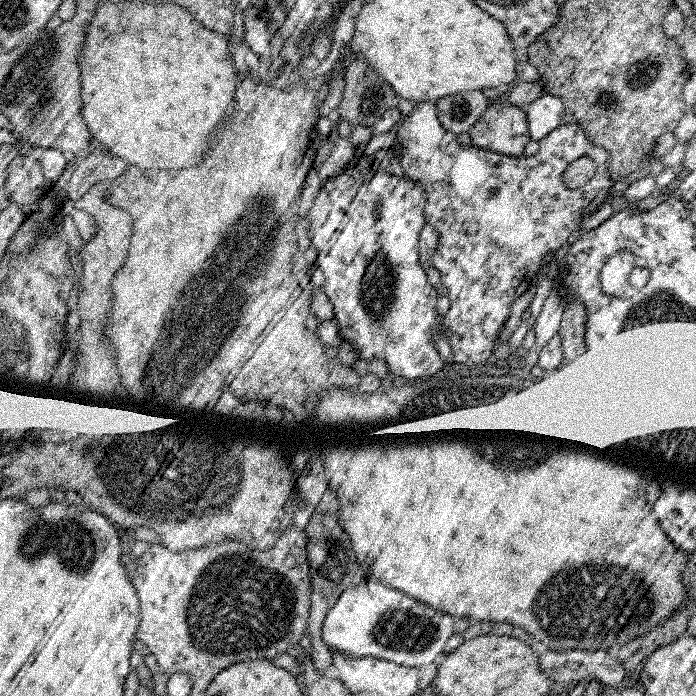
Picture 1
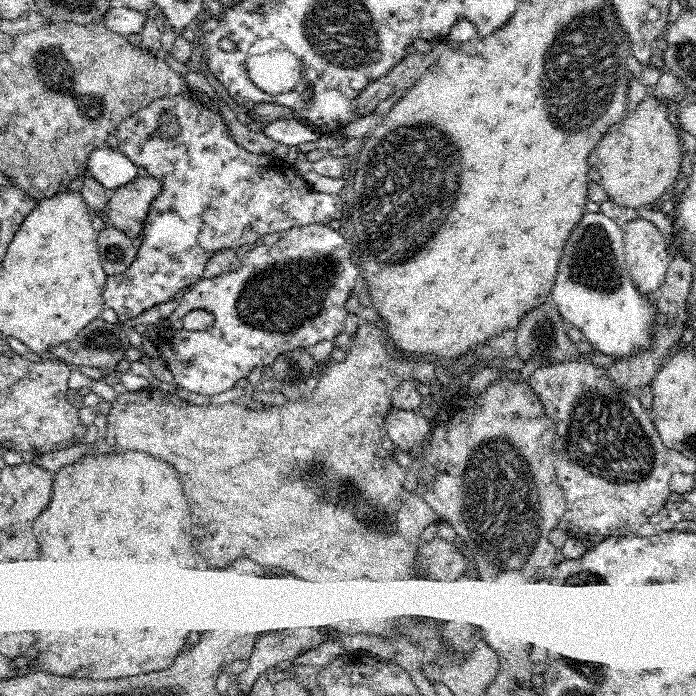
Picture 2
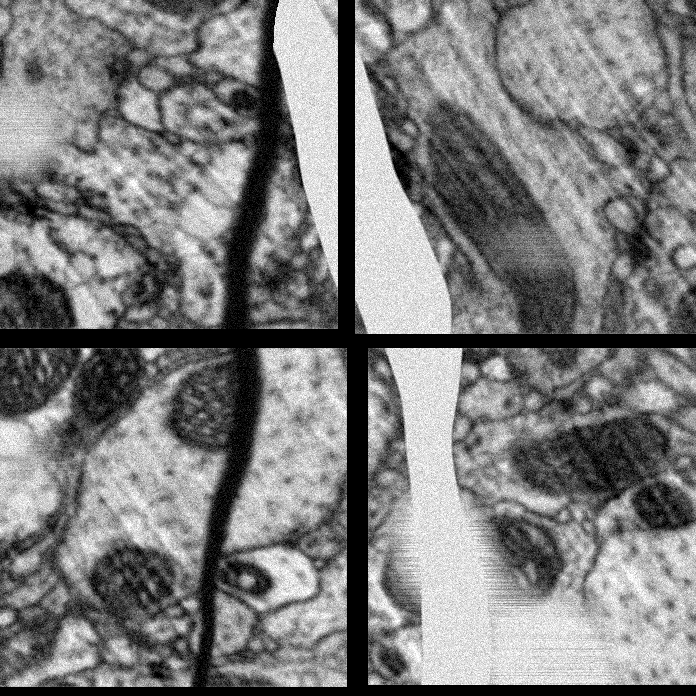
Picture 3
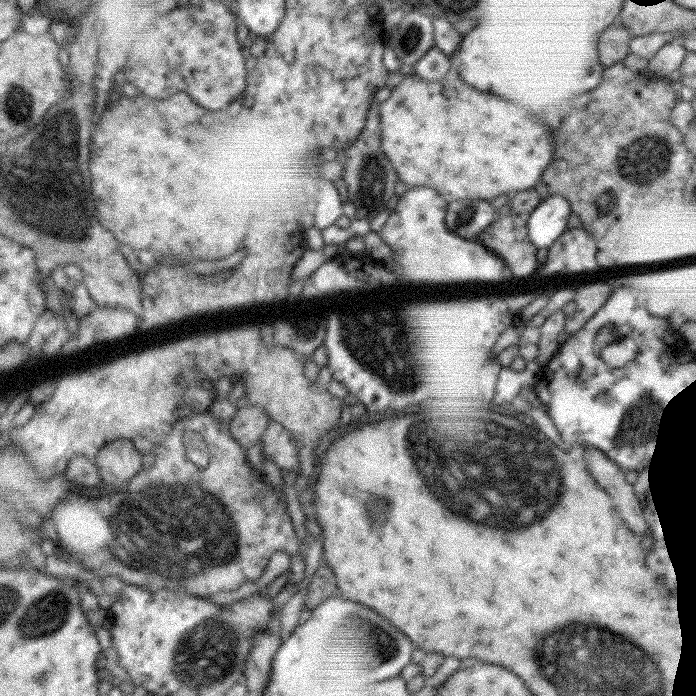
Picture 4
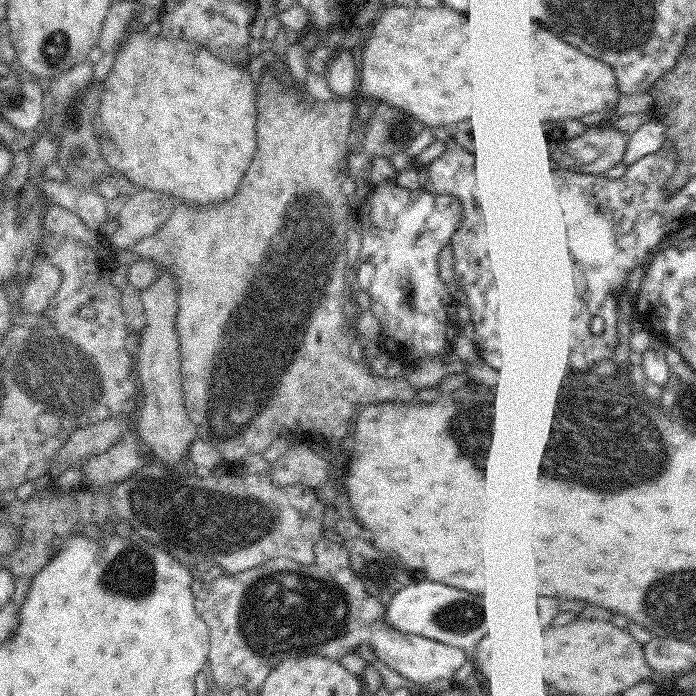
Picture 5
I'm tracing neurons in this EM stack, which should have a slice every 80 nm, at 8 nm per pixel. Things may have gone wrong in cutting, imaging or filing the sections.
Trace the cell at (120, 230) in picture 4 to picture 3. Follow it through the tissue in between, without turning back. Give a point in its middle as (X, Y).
(587, 52)

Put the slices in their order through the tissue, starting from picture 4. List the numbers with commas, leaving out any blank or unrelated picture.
4, 2, 1, 5, 3

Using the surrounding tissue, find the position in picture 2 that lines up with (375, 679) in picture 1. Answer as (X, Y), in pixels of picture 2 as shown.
(644, 270)

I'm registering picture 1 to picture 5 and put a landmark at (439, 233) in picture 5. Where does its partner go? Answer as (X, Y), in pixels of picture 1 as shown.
(412, 220)

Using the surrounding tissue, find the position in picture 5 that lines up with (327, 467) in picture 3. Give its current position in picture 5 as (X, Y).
(370, 518)

